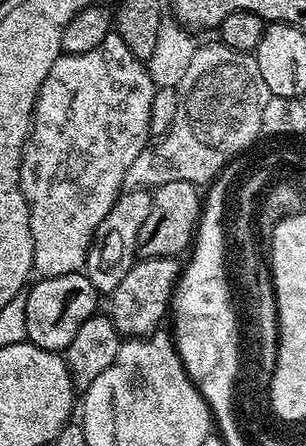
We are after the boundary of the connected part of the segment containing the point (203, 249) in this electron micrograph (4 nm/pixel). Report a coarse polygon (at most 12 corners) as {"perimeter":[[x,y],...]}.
{"perimeter":[[207,185],[170,305],[176,349],[224,428],[236,368],[220,210]]}

